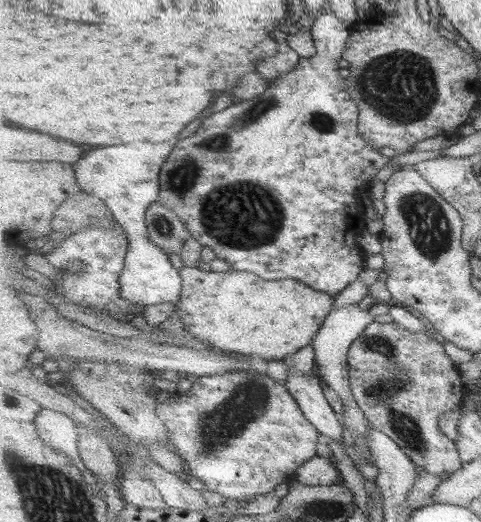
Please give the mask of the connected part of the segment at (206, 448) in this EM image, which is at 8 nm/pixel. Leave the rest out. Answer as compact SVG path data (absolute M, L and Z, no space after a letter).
M255 369L200 376L188 394L160 404L159 415L170 427L173 447L186 459L191 474L203 481L207 490L240 502L272 493L282 483L290 484L300 467L319 455L318 443L324 441L321 431L308 419L287 384Z

